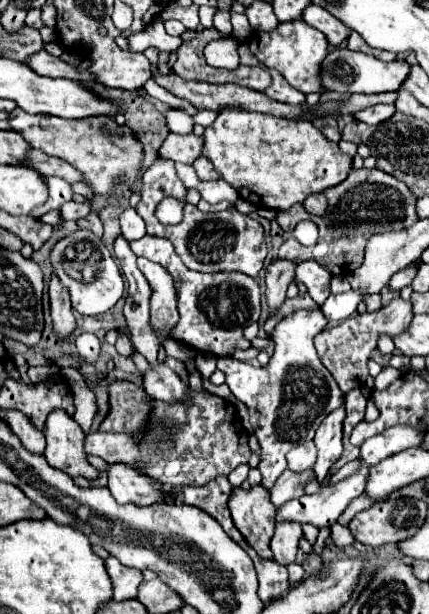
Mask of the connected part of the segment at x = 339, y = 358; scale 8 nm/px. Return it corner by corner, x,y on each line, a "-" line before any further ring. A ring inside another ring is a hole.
395,297
391,299
389,305
381,307
379,311
375,313
363,313
363,315
355,315
355,317
349,317
345,319
343,323
335,325
335,327
327,327
323,329
317,337
315,337
315,349
319,353
319,359
321,363
329,369
329,373
335,377
339,389
343,393
351,391
351,389
357,389
357,387
363,387
365,385
365,379
369,377
369,371
365,369
367,365
367,359
369,359
369,353
377,347
377,339
381,333
389,333
391,337
393,335
399,335
403,331
407,331
407,327
411,325
411,319
413,319
413,311
411,311
411,303
401,299
401,297

